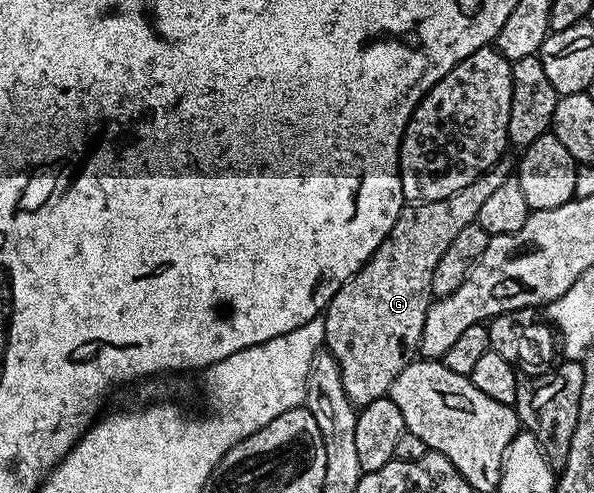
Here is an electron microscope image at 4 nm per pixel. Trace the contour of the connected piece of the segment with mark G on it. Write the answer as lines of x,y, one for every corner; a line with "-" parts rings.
502,158
489,172
483,172
470,186
462,186
454,194
446,198
438,198
434,202
412,202
400,213
390,230
390,234
374,250
374,254
354,273
337,292
332,295
328,307
322,315
326,334
324,342
326,350
338,362
338,370
342,370
342,390
346,390
346,398
363,409
376,399
387,397
392,390
394,378
402,374
405,366
417,359
422,326
426,322
428,308
434,299
430,278
434,278
434,266
438,266
438,258
450,247
450,242
465,226
476,223
478,210
488,201
502,182
513,175
514,164
508,158

